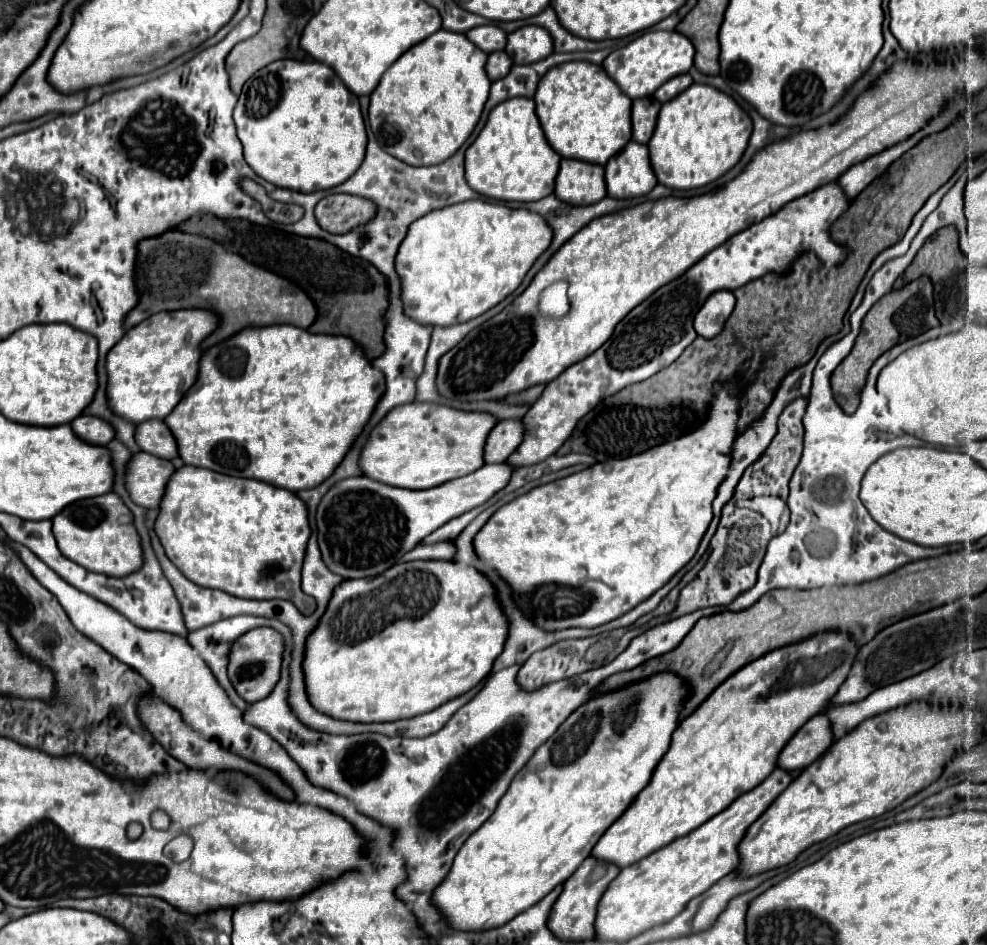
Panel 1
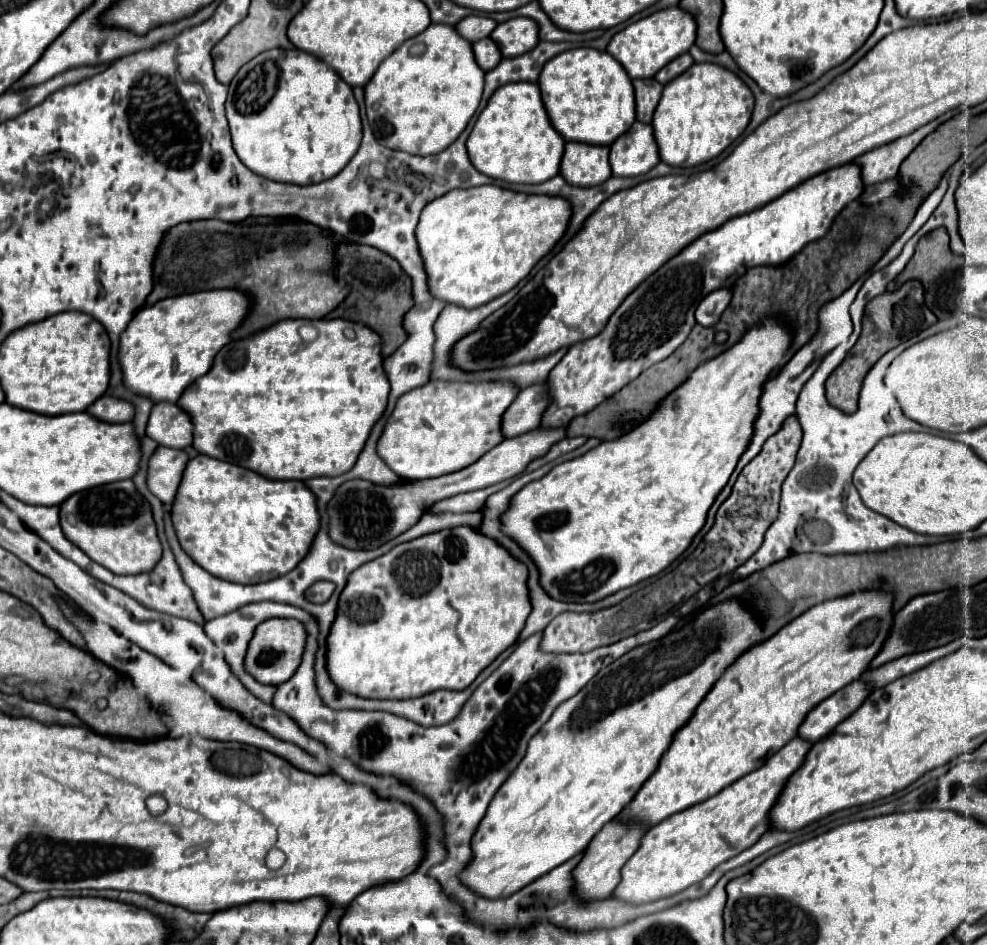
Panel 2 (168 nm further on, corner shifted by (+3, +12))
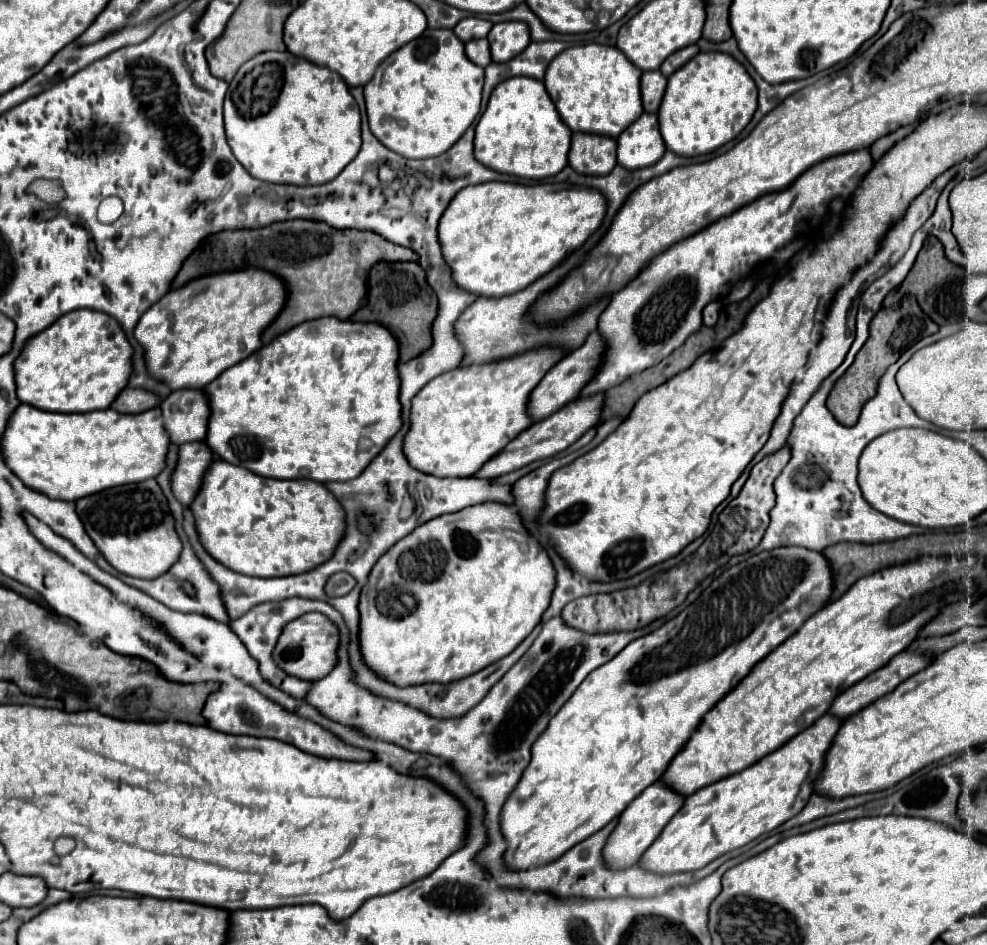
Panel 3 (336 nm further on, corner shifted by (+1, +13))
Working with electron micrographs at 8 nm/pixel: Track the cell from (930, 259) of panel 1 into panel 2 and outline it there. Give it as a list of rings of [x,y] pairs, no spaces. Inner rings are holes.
[[[939,227],[931,233],[927,233],[925,237],[919,239],[915,255],[909,259],[907,267],[897,275],[897,287],[903,285],[907,279],[919,279],[925,287],[925,301],[927,307],[939,317],[939,319],[947,319],[953,309],[955,309],[955,297],[959,291],[959,277],[961,277],[961,269],[965,267],[965,257],[963,255],[955,255],[949,247],[949,235],[947,229]]]

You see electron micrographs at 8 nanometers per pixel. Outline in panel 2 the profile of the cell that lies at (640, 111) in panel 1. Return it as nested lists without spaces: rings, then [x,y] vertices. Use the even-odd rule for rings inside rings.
[[[635,79],[635,105],[637,105],[637,121],[641,123],[651,123],[655,107],[659,103],[663,85],[657,83],[655,79]]]

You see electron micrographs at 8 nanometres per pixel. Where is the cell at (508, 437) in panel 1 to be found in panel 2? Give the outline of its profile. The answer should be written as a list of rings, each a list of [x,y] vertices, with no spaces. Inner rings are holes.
[[[533,385],[519,391],[515,401],[503,413],[503,427],[501,427],[503,437],[505,439],[517,437],[537,429],[547,405],[549,405],[549,395],[545,391],[545,385]]]

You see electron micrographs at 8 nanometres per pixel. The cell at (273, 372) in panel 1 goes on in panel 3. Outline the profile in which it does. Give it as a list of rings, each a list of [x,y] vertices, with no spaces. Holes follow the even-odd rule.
[[[317,318],[309,320],[305,324],[299,324],[291,328],[289,332],[277,336],[271,344],[259,348],[255,354],[245,358],[243,362],[231,366],[221,376],[217,376],[207,388],[203,388],[209,396],[211,404],[211,418],[209,418],[209,432],[205,442],[213,448],[213,452],[235,466],[243,466],[259,476],[265,478],[309,478],[315,482],[347,482],[357,478],[369,462],[387,446],[387,442],[401,430],[401,406],[399,406],[399,342],[395,342],[395,336],[387,332],[381,324],[365,324],[365,322],[351,322],[351,320],[339,320],[339,318]]]

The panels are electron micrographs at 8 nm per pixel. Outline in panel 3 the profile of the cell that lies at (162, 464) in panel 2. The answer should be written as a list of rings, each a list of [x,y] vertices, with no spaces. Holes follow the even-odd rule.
[[[187,442],[179,446],[179,464],[173,474],[173,494],[183,506],[189,506],[203,482],[205,472],[213,464],[213,450],[207,442]]]

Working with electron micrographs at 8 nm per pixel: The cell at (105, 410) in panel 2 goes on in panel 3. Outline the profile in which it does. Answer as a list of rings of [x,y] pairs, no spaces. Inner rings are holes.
[[[125,388],[117,396],[117,400],[111,404],[111,408],[123,414],[139,414],[139,412],[159,406],[159,402],[161,398],[155,392],[149,392],[143,388]]]

